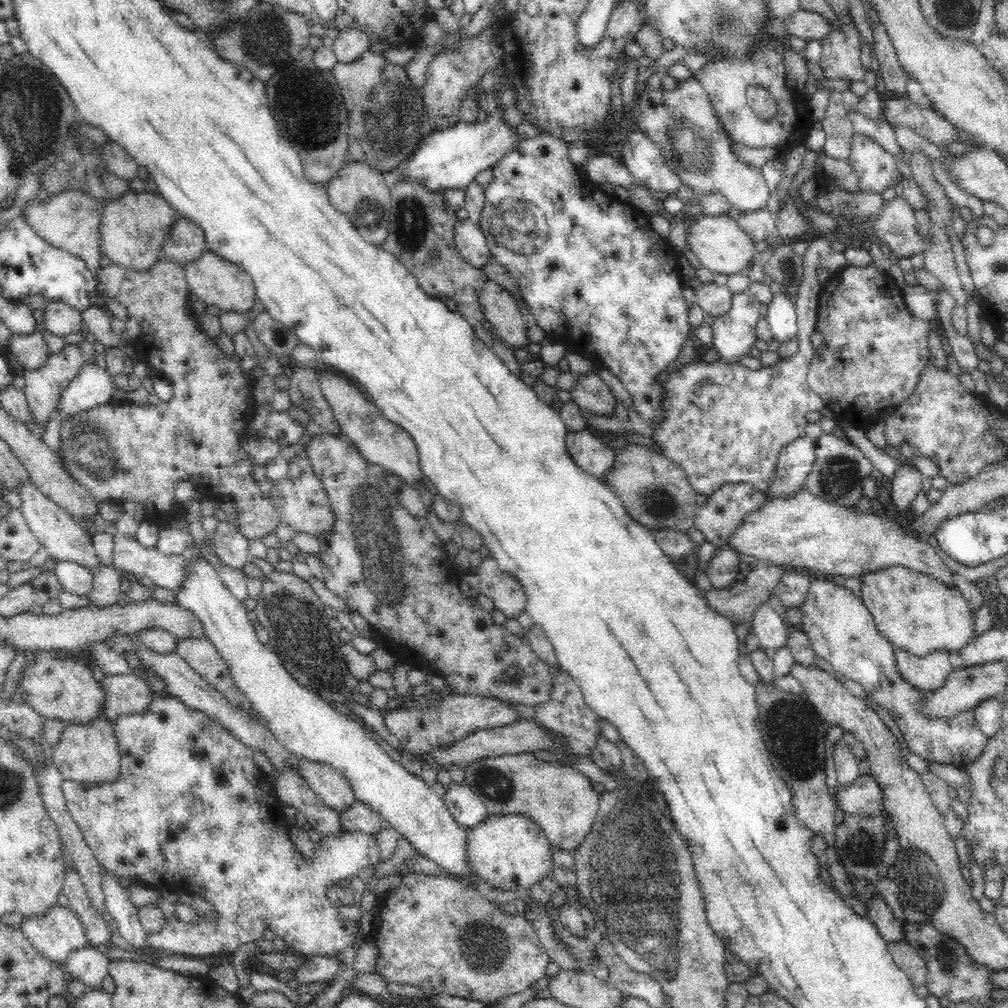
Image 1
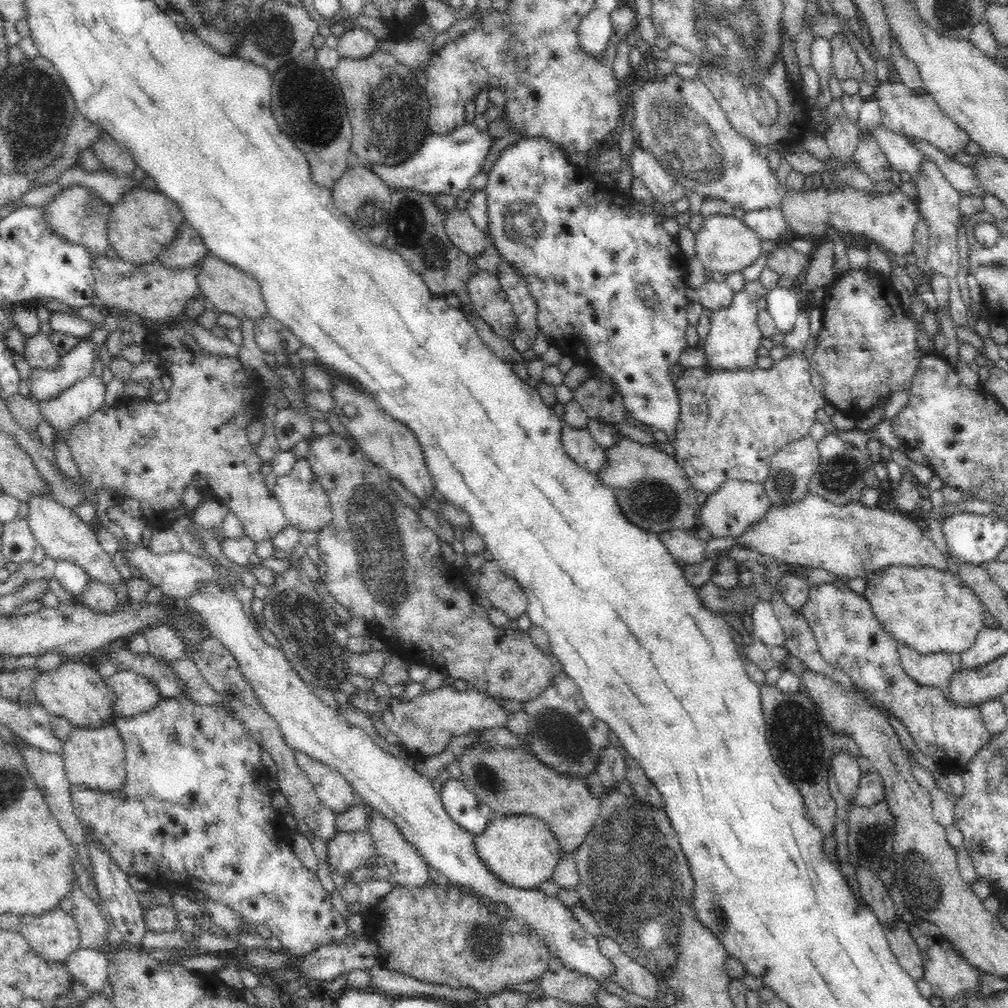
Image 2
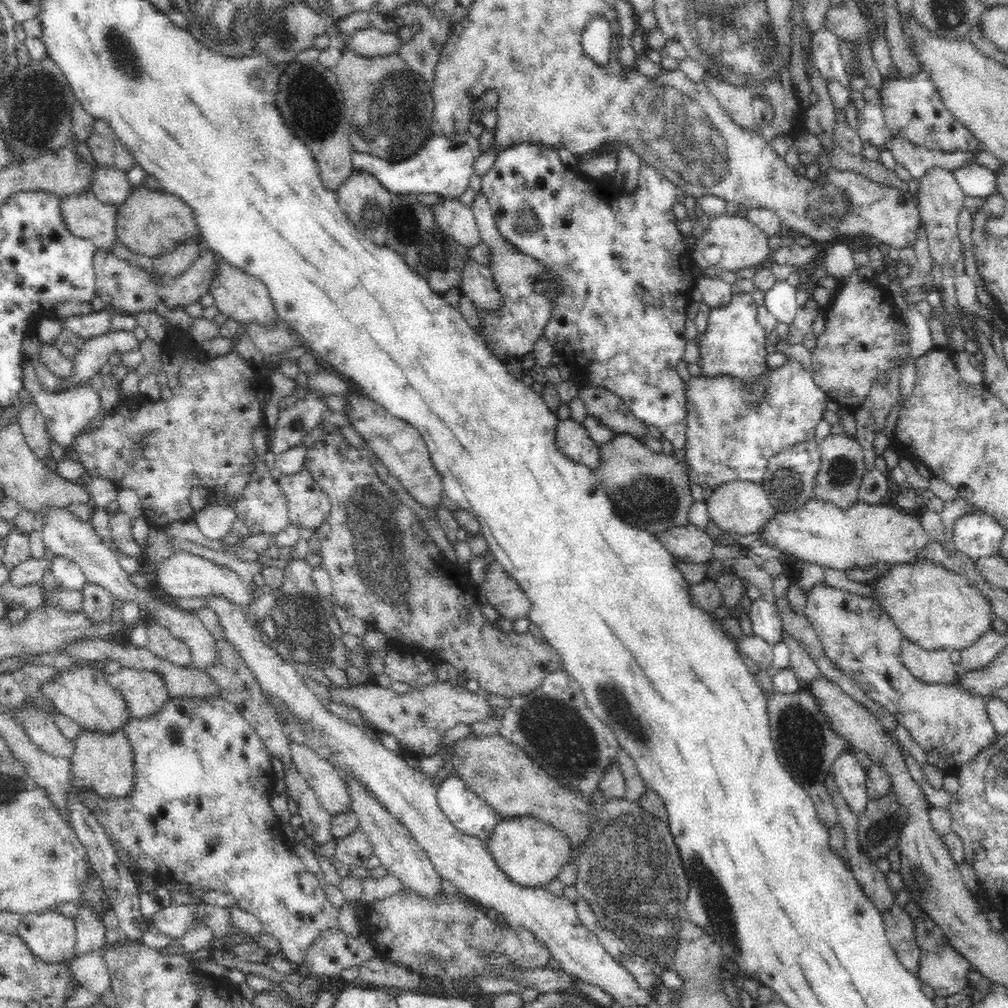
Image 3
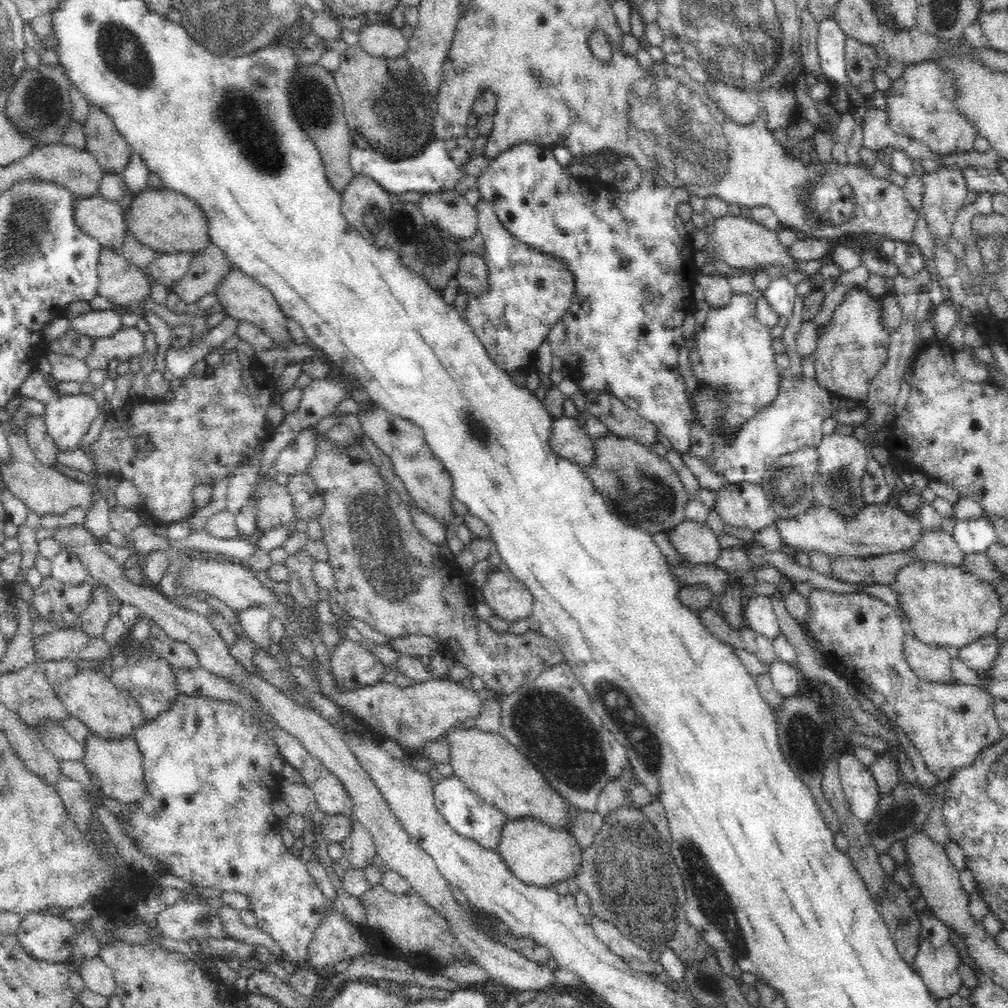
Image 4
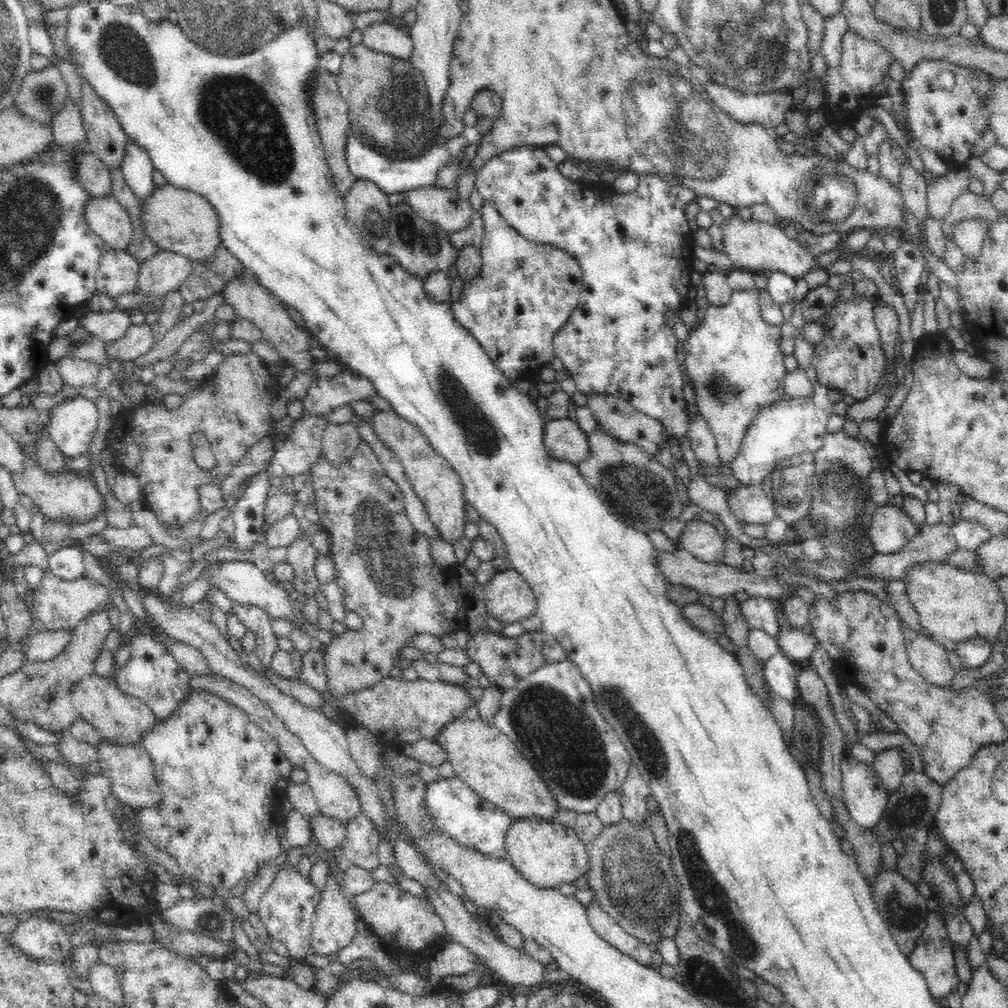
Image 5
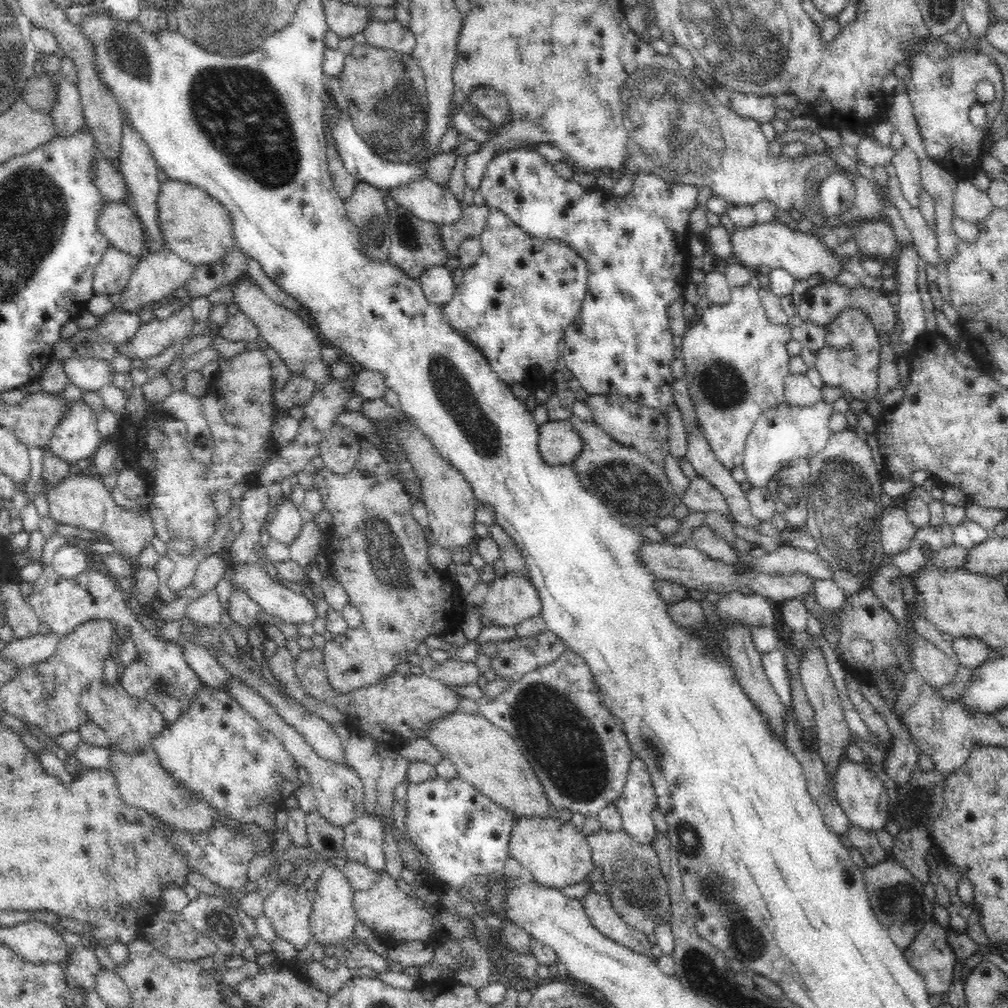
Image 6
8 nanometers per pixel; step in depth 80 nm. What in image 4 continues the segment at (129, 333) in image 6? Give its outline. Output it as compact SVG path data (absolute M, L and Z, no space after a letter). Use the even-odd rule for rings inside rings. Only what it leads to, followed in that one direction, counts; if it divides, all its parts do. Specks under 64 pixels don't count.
M118 309L96 311L80 314L71 319L72 328L90 338L106 338L114 336L122 328L122 311Z

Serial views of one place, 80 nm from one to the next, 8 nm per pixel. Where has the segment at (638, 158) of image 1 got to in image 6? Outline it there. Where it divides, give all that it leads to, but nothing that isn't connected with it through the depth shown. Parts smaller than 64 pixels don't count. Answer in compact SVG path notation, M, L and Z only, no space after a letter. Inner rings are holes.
M525 146L497 154L492 161L488 163L486 172L482 178L479 190L484 197L485 204L488 207L500 210L508 218L511 218L522 231L538 239L558 239L568 242L568 247L578 251L579 255L587 263L587 289L586 298L580 313L575 316L575 321L567 328L559 342L559 356L565 360L566 370L570 370L573 378L580 382L580 388L586 390L590 395L618 395L632 402L642 403L648 407L658 407L659 410L668 410L670 404L674 404L674 392L672 391L672 382L676 380L677 375L672 375L672 363L677 361L674 358L674 347L678 343L676 337L670 330L666 309L684 292L685 285L690 281L686 275L686 264L689 263L690 254L687 252L686 245L689 233L690 214L697 206L697 198L700 188L696 184L690 183L669 183L660 178L659 175L651 172L637 172L633 178L633 188L626 197L622 198L600 198L600 192L592 192L582 188L580 184L572 179L564 179L554 172L553 163L548 160L534 148Z

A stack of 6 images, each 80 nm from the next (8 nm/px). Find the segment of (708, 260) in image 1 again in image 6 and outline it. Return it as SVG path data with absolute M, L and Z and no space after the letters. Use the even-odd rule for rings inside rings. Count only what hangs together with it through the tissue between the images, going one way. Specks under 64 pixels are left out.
M774 221L758 224L748 228L738 228L731 234L732 252L738 263L755 271L761 265L771 269L782 268L796 280L804 280L810 276L823 276L823 281L834 281L840 274L840 266L846 258L834 258L829 244L815 234L797 229L790 230L786 224Z

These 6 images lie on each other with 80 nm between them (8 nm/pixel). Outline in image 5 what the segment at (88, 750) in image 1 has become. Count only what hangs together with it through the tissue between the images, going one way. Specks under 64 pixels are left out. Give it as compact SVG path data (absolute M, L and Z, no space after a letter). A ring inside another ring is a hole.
M107 740L100 741L96 746L98 753L98 764L100 764L100 774L108 776L112 783L112 794L121 802L135 809L152 807L159 809L159 802L163 801L163 788L160 783L156 783L156 771L152 768L151 758L146 747L141 743L130 745L117 745L109 743Z

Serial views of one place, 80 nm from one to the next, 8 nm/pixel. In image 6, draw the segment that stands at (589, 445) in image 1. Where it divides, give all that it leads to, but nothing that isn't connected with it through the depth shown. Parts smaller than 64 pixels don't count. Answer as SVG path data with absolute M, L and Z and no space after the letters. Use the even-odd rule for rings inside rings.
M569 420L565 421L547 421L540 425L537 431L538 436L538 454L544 464L550 466L570 465L576 460L582 450L581 436L576 432Z

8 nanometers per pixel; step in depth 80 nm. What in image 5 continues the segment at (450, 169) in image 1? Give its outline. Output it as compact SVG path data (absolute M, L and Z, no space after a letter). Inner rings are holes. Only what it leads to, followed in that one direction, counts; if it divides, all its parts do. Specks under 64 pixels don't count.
M350 126L345 138L345 158L349 170L357 180L374 182L386 195L417 190L418 187L436 187L439 171L449 163L462 163L464 150L469 145L464 135L449 137L444 144L434 142L420 157L408 160L391 160L372 147L366 147L355 137L354 128Z

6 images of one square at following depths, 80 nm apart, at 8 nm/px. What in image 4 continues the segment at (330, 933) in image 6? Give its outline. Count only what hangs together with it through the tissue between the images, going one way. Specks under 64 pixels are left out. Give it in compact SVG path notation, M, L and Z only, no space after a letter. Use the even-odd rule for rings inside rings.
M338 912L323 916L313 934L307 960L316 970L330 970L341 960L354 960L366 955L370 950L370 942L362 937L357 926L352 926Z

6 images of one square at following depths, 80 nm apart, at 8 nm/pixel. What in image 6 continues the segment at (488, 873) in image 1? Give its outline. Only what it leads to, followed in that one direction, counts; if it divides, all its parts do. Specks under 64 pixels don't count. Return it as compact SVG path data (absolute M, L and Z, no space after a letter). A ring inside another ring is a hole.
M532 815L516 819L511 828L509 854L531 880L536 880L540 886L555 889L585 881L595 868L587 837L570 821L564 823L550 816Z

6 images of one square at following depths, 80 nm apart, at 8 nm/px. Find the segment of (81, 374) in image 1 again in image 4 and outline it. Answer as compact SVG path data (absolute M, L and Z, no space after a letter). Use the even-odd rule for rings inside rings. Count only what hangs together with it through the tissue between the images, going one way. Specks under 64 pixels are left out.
M35 369L20 386L20 396L34 398L44 404L44 419L48 434L53 438L53 442L59 450L72 452L76 448L82 447L82 436L88 432L90 424L100 412L100 407L92 395L79 393L76 395L62 395L48 385L45 377Z

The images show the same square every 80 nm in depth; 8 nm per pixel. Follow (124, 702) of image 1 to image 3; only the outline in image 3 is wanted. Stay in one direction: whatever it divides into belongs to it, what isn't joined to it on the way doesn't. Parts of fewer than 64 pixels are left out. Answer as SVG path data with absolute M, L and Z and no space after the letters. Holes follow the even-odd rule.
M122 667L118 673L107 676L108 683L123 694L131 708L132 718L148 718L158 714L170 700L164 676L158 671Z

